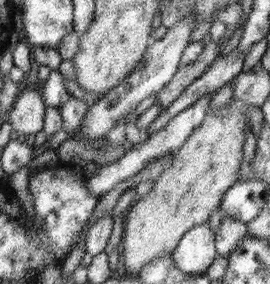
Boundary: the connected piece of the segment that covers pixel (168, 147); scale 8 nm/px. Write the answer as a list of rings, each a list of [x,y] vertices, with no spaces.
[[[206,93],[202,96],[194,105],[187,107],[184,111],[175,115],[169,121],[169,125],[166,125],[165,129],[159,132],[154,132],[149,138],[144,138],[143,141],[136,145],[134,148],[126,153],[123,153],[122,158],[118,159],[116,162],[110,163],[110,165],[99,166],[98,172],[95,172],[92,177],[87,178],[89,182],[89,191],[93,193],[94,196],[101,198],[109,190],[112,190],[114,185],[122,183],[122,181],[128,181],[130,177],[136,175],[136,173],[145,169],[146,165],[150,161],[154,161],[160,157],[160,155],[168,155],[168,153],[175,153],[184,145],[184,142],[190,134],[199,127],[199,125],[204,121],[204,118],[210,113],[210,100],[212,100],[212,93]]]

